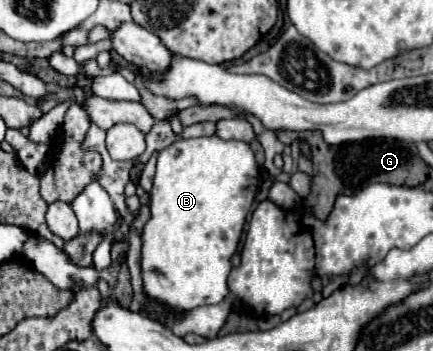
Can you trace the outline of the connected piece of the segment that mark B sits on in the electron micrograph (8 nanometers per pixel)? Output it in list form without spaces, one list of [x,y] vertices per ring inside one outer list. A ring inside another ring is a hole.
[[[177,138],[157,158],[157,174],[151,190],[151,220],[145,224],[141,240],[141,270],[145,294],[173,308],[197,308],[201,304],[219,304],[227,294],[227,276],[231,272],[231,256],[237,250],[245,216],[251,210],[255,192],[259,190],[259,166],[247,142],[209,138]],[[157,272],[171,284],[159,284]]]

